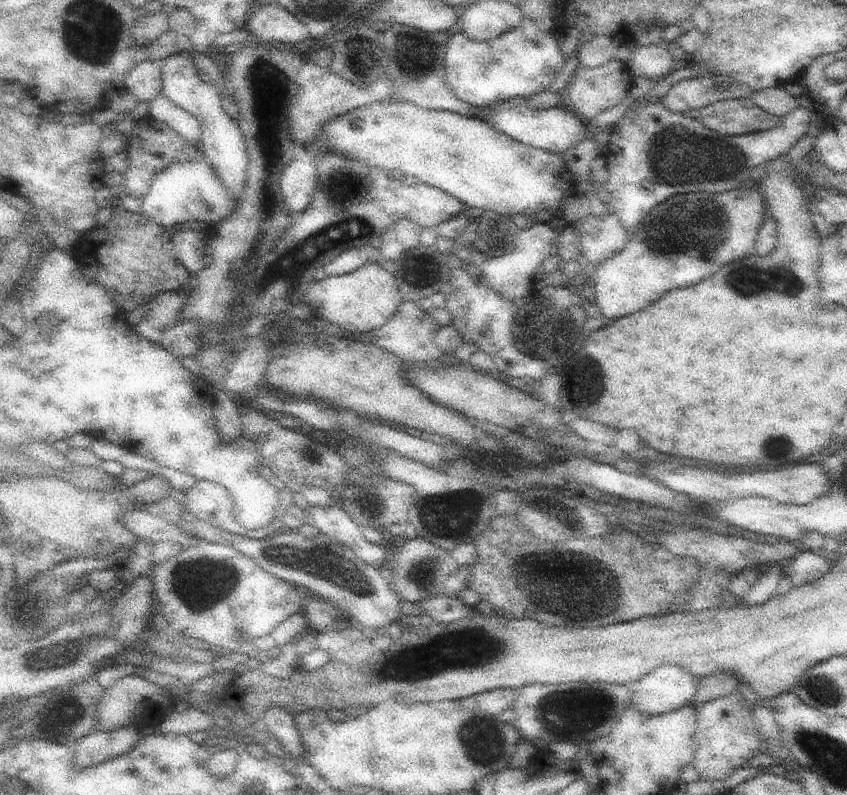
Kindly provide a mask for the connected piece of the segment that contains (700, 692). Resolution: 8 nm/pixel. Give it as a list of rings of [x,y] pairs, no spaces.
[[[712,673],[707,677],[699,680],[699,687],[695,696],[695,700],[690,704],[697,708],[716,700],[730,693],[734,693],[738,690],[738,684],[740,684],[741,678],[737,677],[734,673]]]

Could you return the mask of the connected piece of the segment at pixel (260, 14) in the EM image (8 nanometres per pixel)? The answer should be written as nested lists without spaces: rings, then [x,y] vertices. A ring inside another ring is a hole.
[[[278,2],[266,3],[257,9],[250,18],[248,29],[263,42],[299,44],[310,38],[304,23]]]

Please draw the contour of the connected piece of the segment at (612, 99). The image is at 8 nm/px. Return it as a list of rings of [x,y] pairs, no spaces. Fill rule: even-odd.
[[[615,59],[600,68],[591,69],[580,64],[571,71],[572,77],[568,85],[568,96],[573,104],[570,107],[574,114],[585,119],[594,119],[598,114],[602,114],[604,110],[620,104],[625,96],[629,96],[629,91],[635,80],[635,77],[628,72],[627,65]]]

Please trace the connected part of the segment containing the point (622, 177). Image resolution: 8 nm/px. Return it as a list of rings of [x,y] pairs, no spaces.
[[[665,97],[650,98],[638,101],[633,107],[616,118],[609,136],[608,150],[605,155],[609,177],[605,183],[611,194],[613,212],[621,220],[624,228],[630,232],[636,230],[640,220],[660,202],[676,194],[688,192],[706,192],[720,194],[739,188],[749,183],[749,176],[754,168],[761,164],[769,164],[776,157],[796,146],[810,128],[812,113],[800,106],[784,115],[782,122],[770,130],[745,135],[720,134],[707,127],[700,119],[691,118],[680,111],[673,111],[666,106]]]

